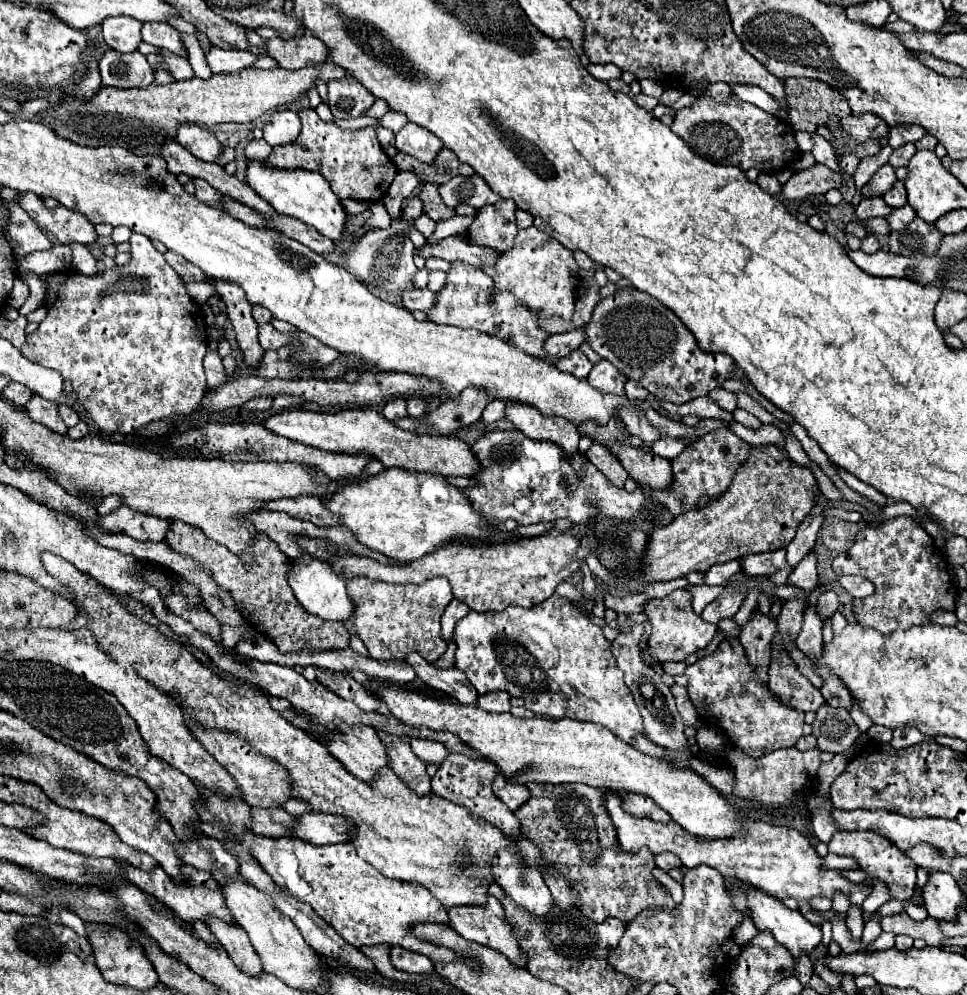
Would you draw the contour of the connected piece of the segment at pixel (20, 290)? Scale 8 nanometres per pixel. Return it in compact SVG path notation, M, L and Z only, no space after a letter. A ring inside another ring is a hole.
M16 278L14 288L12 288L12 292L10 292L10 306L18 310L18 308L26 302L26 298L28 298L28 286L26 286L20 278Z

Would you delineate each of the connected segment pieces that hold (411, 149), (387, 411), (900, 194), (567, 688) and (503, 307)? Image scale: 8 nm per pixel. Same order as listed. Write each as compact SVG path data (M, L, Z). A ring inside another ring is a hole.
M408 122L408 124L396 134L394 146L396 146L400 152L404 152L404 154L414 156L416 160L430 164L430 162L436 158L436 154L440 152L440 148L442 148L444 144L442 144L442 140L438 140L438 136L434 136L430 130Z
M392 398L386 402L382 414L388 420L396 420L396 418L406 418L406 400L404 398Z
M898 180L884 196L884 202L890 204L890 208L900 208L906 204L906 188L904 188L904 182Z
M552 594L548 600L532 608L510 606L502 612L484 614L470 610L468 616L458 620L454 628L454 640L458 644L456 668L466 674L478 694L504 690L510 696L524 698L526 708L538 716L598 722L636 750L656 758L664 758L664 748L648 742L648 738L642 734L642 718L638 706L632 698L632 692L628 692L624 678L616 668L616 662L612 660L610 642L604 638L602 628L588 616L584 616L568 598Z
M452 262L450 270L446 272L446 284L438 292L436 304L430 310L426 310L426 316L436 324L476 328L480 332L486 332L488 336L506 340L514 348L524 350L536 358L544 358L544 342L550 338L550 334L540 328L536 312L516 302L512 292L496 290L494 280L488 274L484 274L484 270L472 268L466 262Z

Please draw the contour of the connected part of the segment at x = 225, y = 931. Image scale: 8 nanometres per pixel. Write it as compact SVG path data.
M210 918L208 928L220 940L224 950L232 958L232 962L242 972L246 972L248 976L260 976L260 972L262 972L260 958L258 958L254 946L250 944L250 938L242 926L230 926L218 918Z

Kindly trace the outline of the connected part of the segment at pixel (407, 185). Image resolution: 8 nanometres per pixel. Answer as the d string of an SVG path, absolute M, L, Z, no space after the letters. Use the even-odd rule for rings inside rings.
M398 172L396 180L388 188L388 194L384 196L384 206L386 206L386 210L388 210L388 214L392 218L400 216L402 202L416 192L418 184L420 182L418 182L418 178L412 172Z

